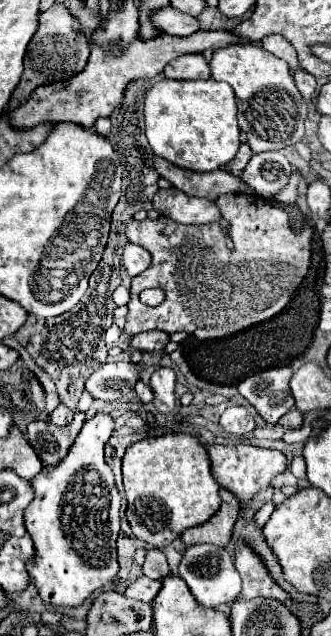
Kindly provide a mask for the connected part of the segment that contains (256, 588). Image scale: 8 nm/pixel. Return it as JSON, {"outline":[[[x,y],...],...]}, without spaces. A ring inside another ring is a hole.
{"outline":[[[242,537],[234,547],[234,565],[242,577],[242,593],[238,595],[238,599],[266,597],[282,603],[290,599],[290,595],[272,579],[262,557]]]}

